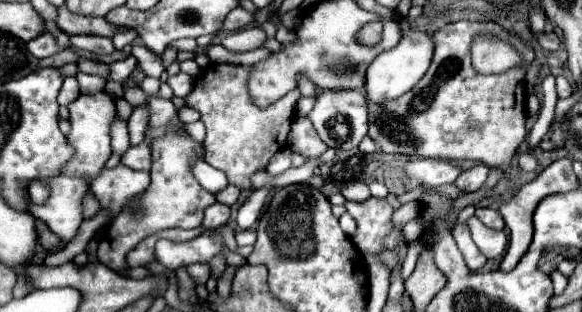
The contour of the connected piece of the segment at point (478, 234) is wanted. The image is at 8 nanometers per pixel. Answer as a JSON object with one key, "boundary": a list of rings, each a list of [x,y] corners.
{"boundary":[[[475,216],[467,220],[473,242],[477,244],[477,248],[487,256],[487,258],[497,258],[499,254],[503,254],[505,246],[507,246],[507,236],[505,232],[497,232],[491,230],[487,226],[483,226]]]}

